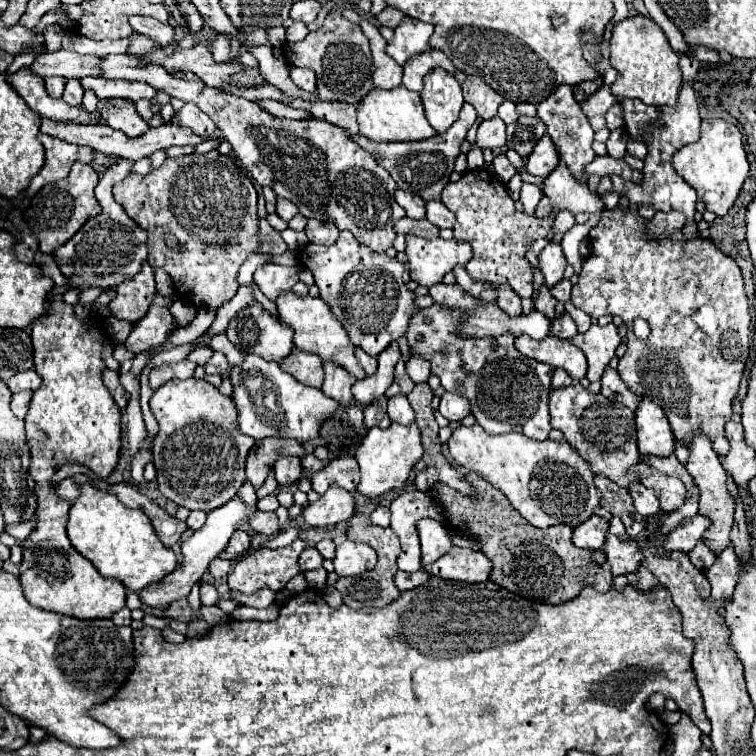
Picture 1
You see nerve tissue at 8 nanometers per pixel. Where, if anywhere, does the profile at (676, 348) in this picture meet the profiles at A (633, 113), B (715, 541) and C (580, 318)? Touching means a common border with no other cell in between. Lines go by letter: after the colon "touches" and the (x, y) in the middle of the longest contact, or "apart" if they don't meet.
A: apart
B: touches (710, 442)
C: touches (581, 309)

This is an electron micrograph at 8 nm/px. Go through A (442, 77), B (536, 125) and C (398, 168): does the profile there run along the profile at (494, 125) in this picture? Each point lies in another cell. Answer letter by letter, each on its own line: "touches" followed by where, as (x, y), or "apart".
A: apart
B: touches (506, 136)
C: touches (460, 146)

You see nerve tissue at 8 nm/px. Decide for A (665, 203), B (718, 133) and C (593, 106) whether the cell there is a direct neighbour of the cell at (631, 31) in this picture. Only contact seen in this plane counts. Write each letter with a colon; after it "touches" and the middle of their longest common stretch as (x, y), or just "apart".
A: touches (677, 98)
B: apart
C: touches (612, 93)

